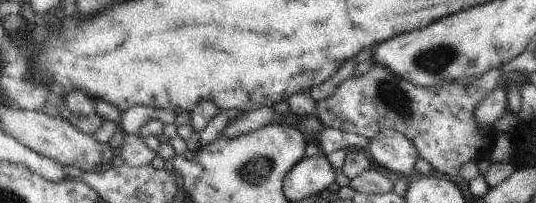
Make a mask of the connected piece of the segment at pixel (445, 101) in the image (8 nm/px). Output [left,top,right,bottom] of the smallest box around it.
[315,65,504,176]

